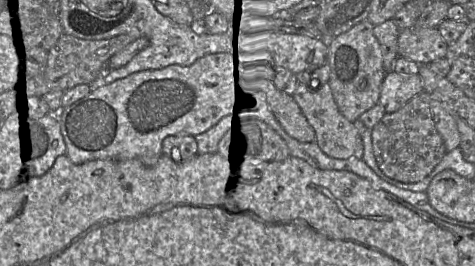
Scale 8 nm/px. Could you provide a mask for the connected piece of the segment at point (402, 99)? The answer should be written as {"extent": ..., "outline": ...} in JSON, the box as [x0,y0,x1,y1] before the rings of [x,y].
{"extent":[379,70,423,113],"outline":[[[392,70],[384,76],[379,103],[386,113],[392,113],[422,91],[423,82],[419,73],[399,74]]]}

